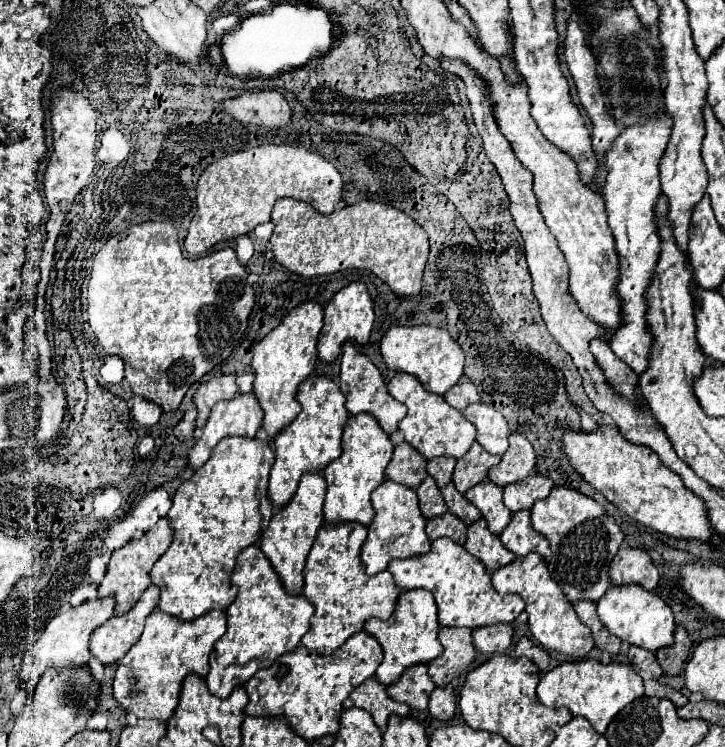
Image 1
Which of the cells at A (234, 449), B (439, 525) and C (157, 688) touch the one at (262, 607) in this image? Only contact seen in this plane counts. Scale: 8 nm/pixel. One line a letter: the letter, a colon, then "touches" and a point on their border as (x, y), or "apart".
A: touches (232, 573)
B: apart
C: touches (215, 644)

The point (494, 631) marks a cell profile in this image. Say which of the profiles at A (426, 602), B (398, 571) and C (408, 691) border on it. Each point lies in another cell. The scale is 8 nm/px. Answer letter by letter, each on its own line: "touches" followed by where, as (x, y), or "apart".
A: apart
B: touches (493, 624)
C: apart

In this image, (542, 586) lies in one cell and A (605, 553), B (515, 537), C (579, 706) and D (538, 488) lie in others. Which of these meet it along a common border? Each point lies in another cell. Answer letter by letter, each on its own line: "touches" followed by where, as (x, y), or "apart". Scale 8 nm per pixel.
A: touches (557, 583)
B: touches (532, 552)
C: touches (578, 659)
D: apart

